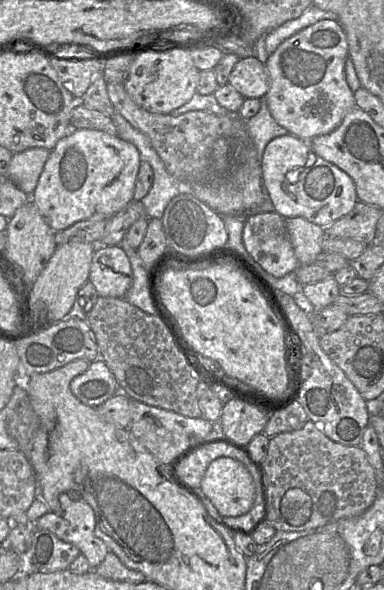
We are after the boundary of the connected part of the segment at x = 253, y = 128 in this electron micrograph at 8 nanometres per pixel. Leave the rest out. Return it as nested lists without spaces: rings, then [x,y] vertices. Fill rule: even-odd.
[[[266,97],[260,98],[260,101],[260,110],[254,117],[246,121],[246,129],[261,163],[267,144],[276,137],[288,134],[288,131],[272,117],[268,109]]]

